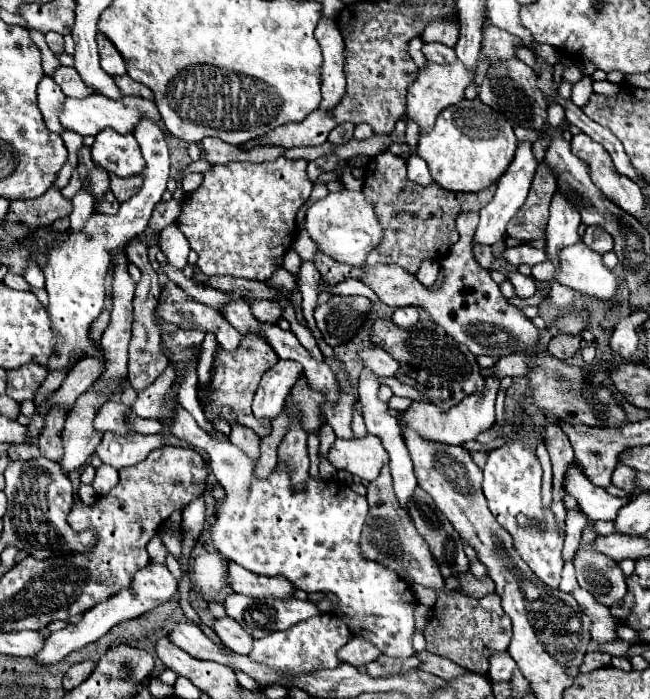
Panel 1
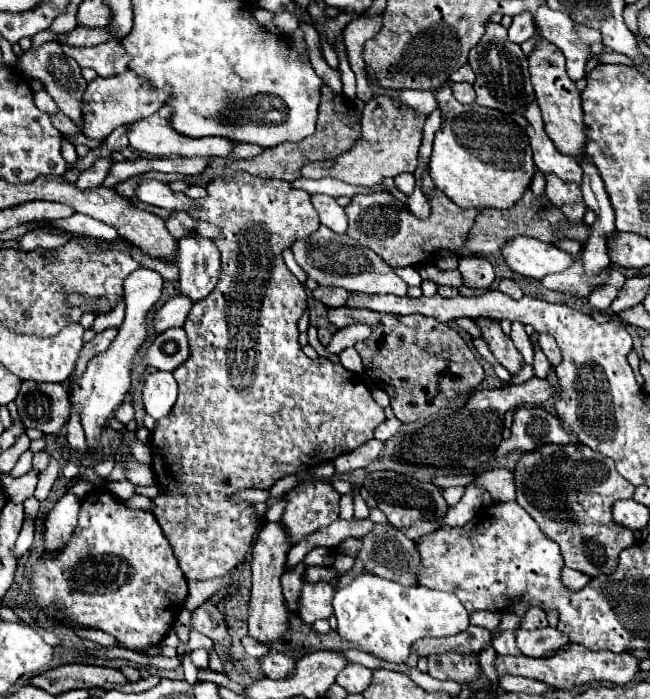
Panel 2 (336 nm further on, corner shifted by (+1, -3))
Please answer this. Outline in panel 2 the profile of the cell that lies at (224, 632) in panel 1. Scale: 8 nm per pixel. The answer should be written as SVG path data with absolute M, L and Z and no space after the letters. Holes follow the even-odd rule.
M271 652L269 656L259 658L259 666L265 676L269 676L273 680L281 680L281 678L287 678L287 674L293 670L295 660L291 660L289 656L285 656L281 652Z

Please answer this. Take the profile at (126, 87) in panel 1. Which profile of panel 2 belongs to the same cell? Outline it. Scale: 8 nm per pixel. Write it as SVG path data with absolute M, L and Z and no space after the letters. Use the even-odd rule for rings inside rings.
M105 42L105 44L93 46L93 48L71 48L71 46L63 44L63 52L67 56L75 58L81 68L83 66L93 68L103 78L125 72L127 62L129 62L123 46L119 46L119 42Z

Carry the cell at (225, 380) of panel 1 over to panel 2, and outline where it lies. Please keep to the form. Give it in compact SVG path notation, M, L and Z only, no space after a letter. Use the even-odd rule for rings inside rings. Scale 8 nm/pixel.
M245 172L245 174L235 174L233 178L217 178L217 182L209 182L207 186L207 196L195 200L199 208L187 210L187 214L193 220L201 220L201 222L209 222L213 226L217 226L221 230L221 234L217 238L213 238L215 246L221 250L221 278L215 286L215 290L209 294L209 298L195 302L187 320L185 320L185 332L189 338L189 358L173 372L177 384L179 384L179 398L177 404L173 406L171 414L163 420L159 420L155 424L155 430L151 434L151 452L153 452L153 472L157 474L157 482L159 486L163 486L167 492L159 498L153 500L153 504L157 506L153 510L159 526L163 528L165 538L169 540L175 558L179 560L179 566L185 574L187 580L211 580L211 578L221 578L227 572L231 572L233 568L237 568L237 564L243 562L253 534L259 528L259 516L253 512L251 504L241 502L231 506L231 502L227 500L227 496L231 496L237 490L243 488L269 488L273 486L279 478L293 474L297 470L303 468L315 468L317 464L321 464L323 460L329 458L337 458L341 454L347 454L355 448L359 448L361 444L365 444L367 440L373 438L373 430L375 426L379 426L385 420L383 408L373 400L369 386L365 384L365 380L359 374L353 374L349 370L345 370L341 364L333 364L331 360L318 357L315 360L307 358L301 350L301 344L297 342L297 322L303 314L303 310L307 308L307 294L305 294L305 286L293 276L293 272L285 266L283 262L283 250L291 248L293 242L297 238L307 238L309 234L313 234L319 228L319 218L317 212L311 204L311 196L305 190L297 190L291 186L291 182L285 180L263 180L263 178L253 178L253 174Z

